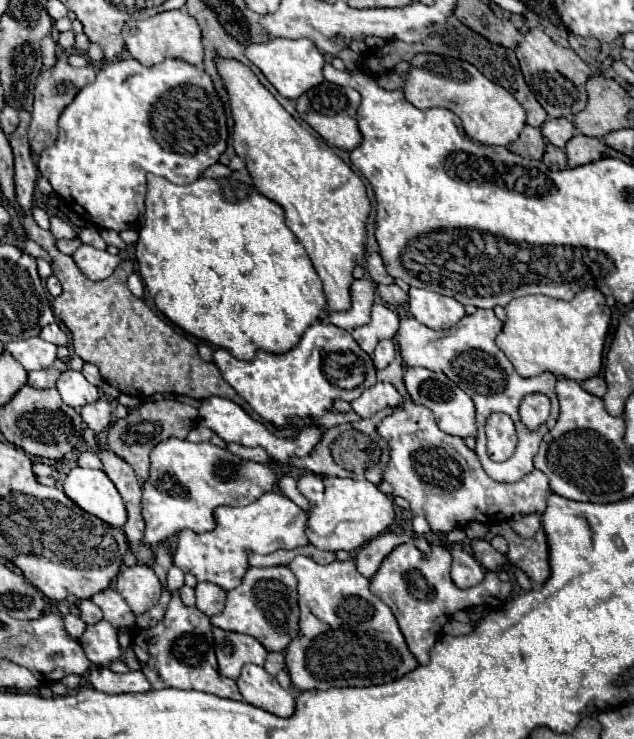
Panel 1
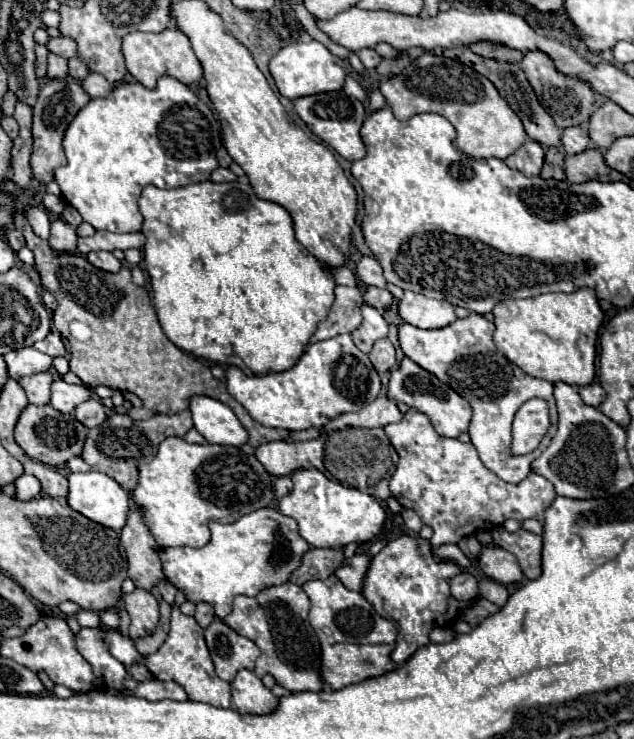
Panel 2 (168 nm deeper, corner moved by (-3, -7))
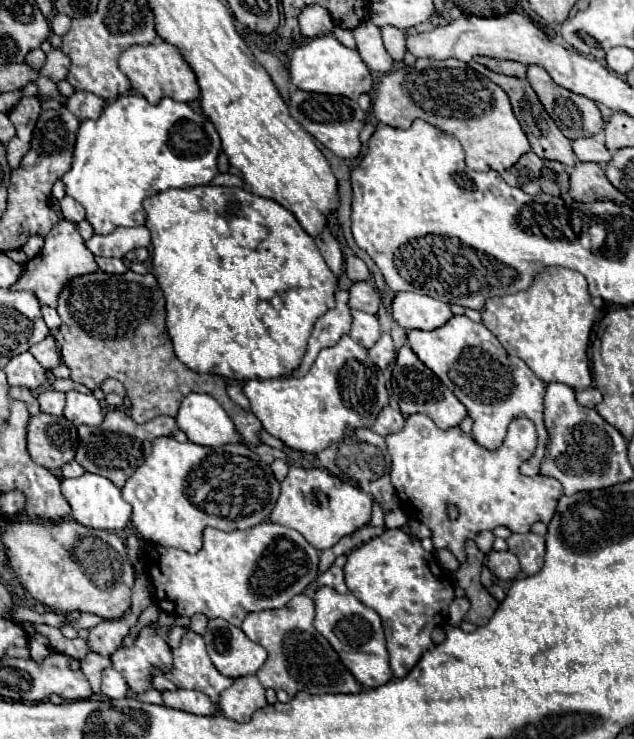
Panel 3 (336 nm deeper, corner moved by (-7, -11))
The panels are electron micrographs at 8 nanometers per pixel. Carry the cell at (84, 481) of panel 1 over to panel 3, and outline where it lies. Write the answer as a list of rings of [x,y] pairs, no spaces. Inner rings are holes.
[[[85,473],[75,479],[63,479],[63,495],[73,509],[75,521],[79,521],[85,527],[121,531],[131,521],[131,505],[121,497],[121,489],[117,489],[109,479],[101,475]]]

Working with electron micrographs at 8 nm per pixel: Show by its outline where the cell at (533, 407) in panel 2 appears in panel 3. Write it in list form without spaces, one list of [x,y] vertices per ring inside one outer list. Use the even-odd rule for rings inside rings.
[[[411,415],[411,417],[407,417],[401,431],[387,435],[387,449],[393,459],[391,483],[401,501],[401,509],[409,517],[425,523],[431,529],[431,533],[433,533],[431,539],[433,539],[435,549],[445,547],[459,561],[465,559],[465,549],[463,549],[465,539],[475,539],[475,535],[483,529],[495,529],[499,525],[505,525],[513,533],[529,533],[529,529],[535,521],[541,521],[541,523],[551,521],[557,501],[563,495],[561,483],[557,483],[555,479],[549,479],[549,477],[539,477],[539,475],[525,477],[519,473],[519,465],[525,459],[533,457],[535,447],[537,447],[537,431],[535,431],[533,421],[527,417],[513,419],[513,423],[509,425],[505,443],[493,453],[489,449],[477,445],[471,435],[463,435],[459,427],[441,431],[427,415]],[[451,505],[457,507],[457,511],[459,511],[457,519],[449,517]]]

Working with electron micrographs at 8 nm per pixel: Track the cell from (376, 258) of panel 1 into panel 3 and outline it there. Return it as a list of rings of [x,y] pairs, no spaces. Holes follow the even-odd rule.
[[[347,257],[345,259],[345,275],[355,283],[355,281],[369,281],[373,275],[367,269],[367,265],[359,257]]]

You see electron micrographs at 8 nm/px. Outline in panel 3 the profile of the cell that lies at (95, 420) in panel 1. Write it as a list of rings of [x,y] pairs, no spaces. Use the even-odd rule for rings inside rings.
[[[69,391],[67,393],[67,407],[65,407],[65,417],[73,425],[101,425],[103,423],[103,411],[99,401],[89,393],[77,393]]]

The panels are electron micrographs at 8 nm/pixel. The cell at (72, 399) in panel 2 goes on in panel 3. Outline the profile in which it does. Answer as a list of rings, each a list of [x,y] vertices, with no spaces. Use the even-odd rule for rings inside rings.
[[[43,391],[39,393],[39,403],[41,403],[41,411],[49,413],[49,415],[63,415],[65,409],[65,393],[59,391]]]

